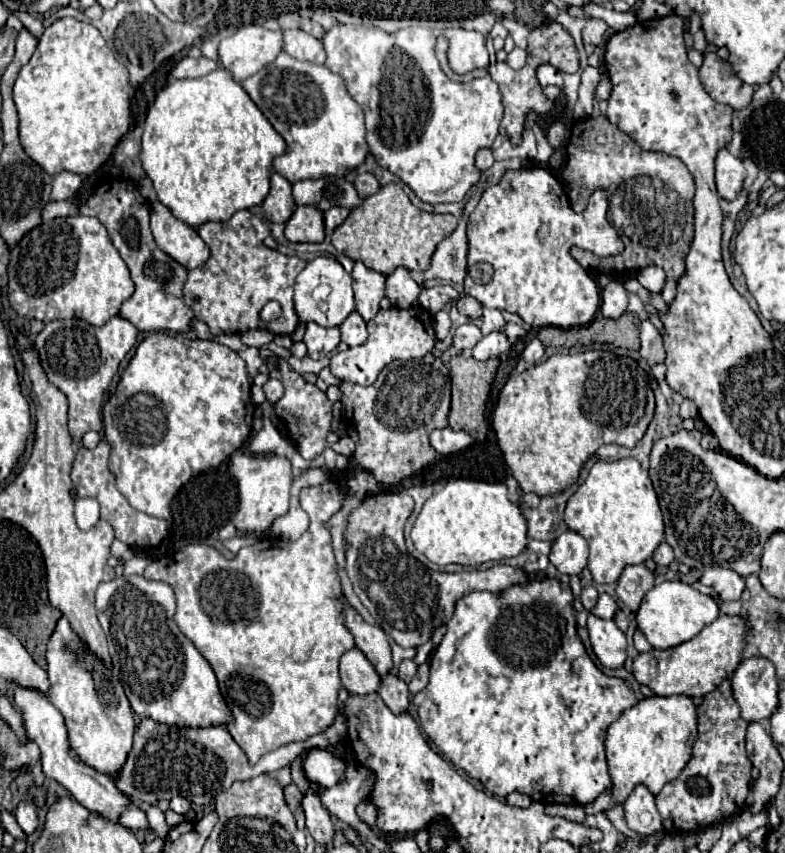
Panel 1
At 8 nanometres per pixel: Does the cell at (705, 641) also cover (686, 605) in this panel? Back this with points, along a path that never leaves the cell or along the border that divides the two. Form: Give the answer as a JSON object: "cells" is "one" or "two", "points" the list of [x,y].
{"cells":"two","points":[[654,650],[667,650],[668,648],[679,646],[682,642],[691,640],[706,626],[712,624],[721,614]]}

